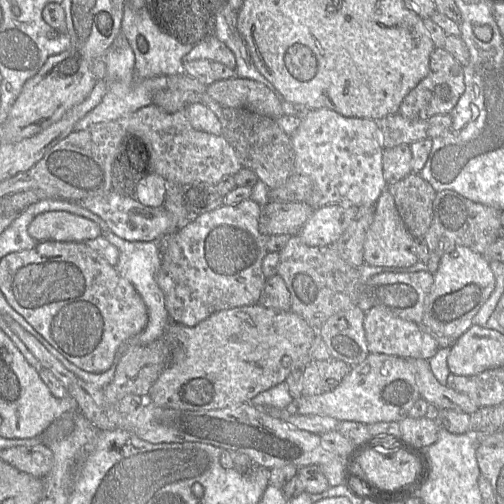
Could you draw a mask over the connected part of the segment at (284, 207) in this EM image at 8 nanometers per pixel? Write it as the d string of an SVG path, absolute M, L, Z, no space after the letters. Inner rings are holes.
M269 201L263 208L260 218L261 230L271 236L275 234L297 234L314 208L305 201Z

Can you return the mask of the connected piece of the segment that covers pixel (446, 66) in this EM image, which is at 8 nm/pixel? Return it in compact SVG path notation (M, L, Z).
M434 48L430 54L429 73L413 88L400 104L398 113L408 119L422 120L434 115L450 114L465 91L463 66L444 48Z

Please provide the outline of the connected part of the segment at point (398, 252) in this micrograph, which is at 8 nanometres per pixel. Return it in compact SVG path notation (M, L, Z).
M388 189L381 192L375 206L374 217L363 245L364 263L371 266L409 267L418 262L413 249L414 237L407 230L394 199Z

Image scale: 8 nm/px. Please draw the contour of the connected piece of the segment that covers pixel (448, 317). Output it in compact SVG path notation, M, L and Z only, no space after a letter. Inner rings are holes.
M464 246L445 253L433 276L434 282L424 301L423 325L440 348L451 347L473 325L473 317L495 288L495 277L483 254Z

